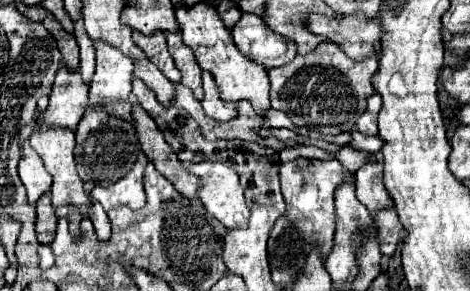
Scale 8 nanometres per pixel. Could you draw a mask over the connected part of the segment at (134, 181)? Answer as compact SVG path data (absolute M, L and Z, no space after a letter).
M141 155L127 177L119 179L115 185L107 189L93 189L91 199L99 201L105 211L111 211L121 205L127 205L131 209L141 209L145 205L145 189L143 189L145 165L147 165L147 159Z

